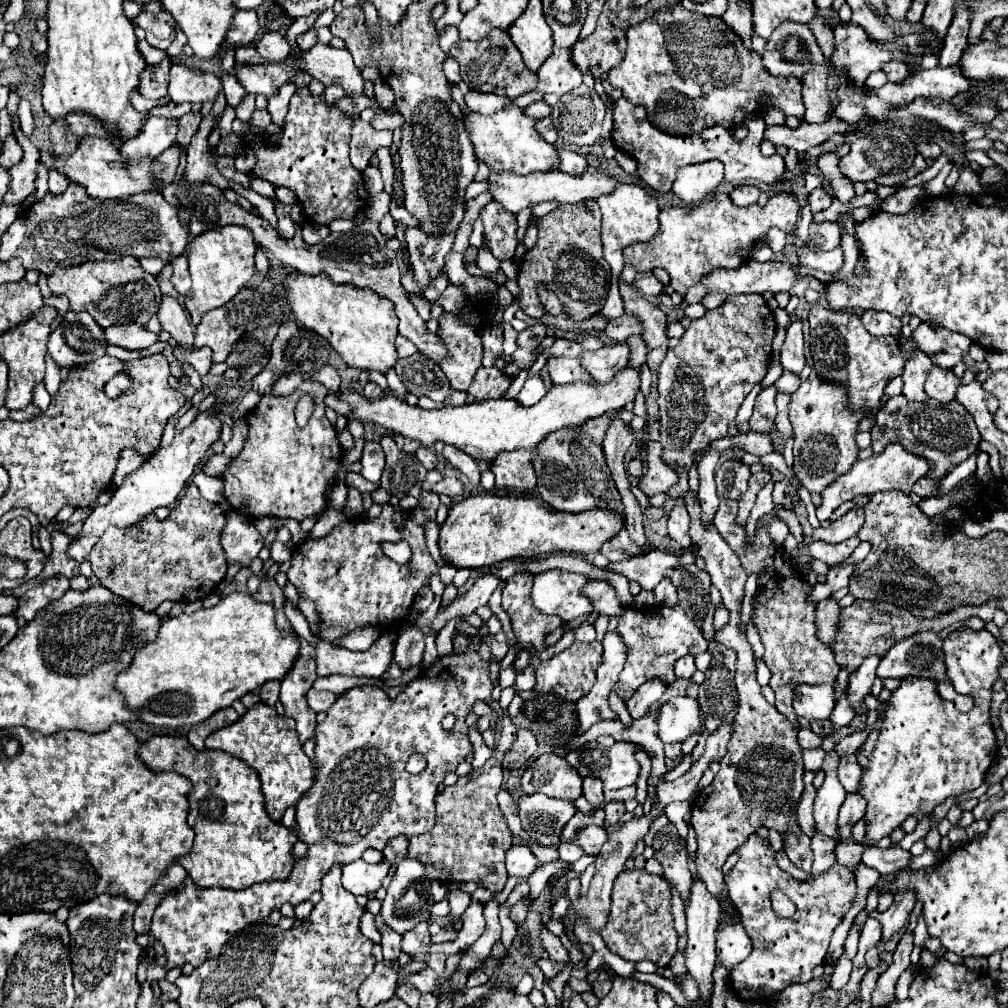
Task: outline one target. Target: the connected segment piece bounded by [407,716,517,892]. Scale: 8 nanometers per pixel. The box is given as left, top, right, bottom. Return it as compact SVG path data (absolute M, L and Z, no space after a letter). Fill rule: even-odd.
M509 716L503 718L503 732L501 738L493 750L493 756L487 760L487 764L481 768L479 776L467 776L459 778L455 786L447 786L443 794L437 796L435 806L437 806L437 826L423 834L423 836L413 836L409 840L409 858L419 860L425 866L425 876L429 880L439 880L445 884L461 884L469 880L481 880L491 892L501 892L507 882L507 870L505 870L505 852L513 846L513 836L511 830L507 828L507 820L499 810L497 802L497 790L503 784L503 772L501 772L501 762L503 756L509 752L511 744L517 738L517 726L511 722Z

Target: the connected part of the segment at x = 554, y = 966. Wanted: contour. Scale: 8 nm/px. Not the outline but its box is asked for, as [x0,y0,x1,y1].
[536,957,573,982]

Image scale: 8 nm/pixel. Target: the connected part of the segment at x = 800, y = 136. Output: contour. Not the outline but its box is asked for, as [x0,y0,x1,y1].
[763,118,849,152]

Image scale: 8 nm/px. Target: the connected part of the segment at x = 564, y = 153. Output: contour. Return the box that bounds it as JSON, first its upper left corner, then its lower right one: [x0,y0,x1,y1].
[559,148,589,176]

